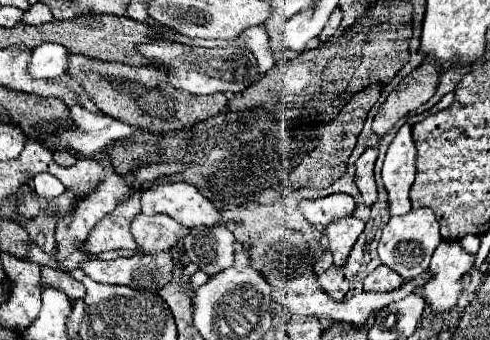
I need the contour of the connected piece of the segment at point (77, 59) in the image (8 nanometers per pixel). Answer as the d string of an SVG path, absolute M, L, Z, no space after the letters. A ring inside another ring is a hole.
M71 54L67 74L71 74L71 78L75 78L85 88L91 102L95 102L95 106L103 114L109 114L127 124L131 122L151 132L165 134L165 132L189 128L201 120L207 120L219 114L227 104L225 94L197 96L197 94L189 94L185 90L173 88L167 82L167 70L155 68L155 66L133 68L119 62L99 62L81 54Z

